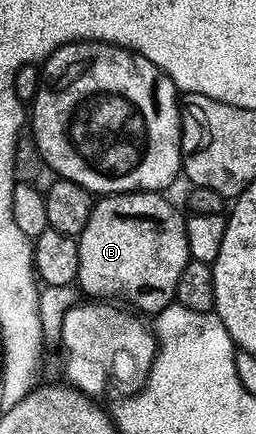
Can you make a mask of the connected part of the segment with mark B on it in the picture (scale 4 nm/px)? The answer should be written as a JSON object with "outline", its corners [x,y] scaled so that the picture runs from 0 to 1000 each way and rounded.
{"outline":[[[539,440],[531,445],[445,445],[410,449],[367,470],[355,486],[355,505],[340,505],[340,523],[324,523],[313,546],[301,548],[309,569],[309,624],[301,627],[297,654],[320,677],[352,675],[363,684],[477,684],[488,694],[508,694],[535,712],[555,712],[566,721],[609,726],[629,714],[680,700],[699,661],[699,634],[715,634],[715,615],[730,615],[742,601],[738,571],[730,569],[730,532],[723,530],[727,502],[707,500],[707,491],[668,465],[613,440]]]}

